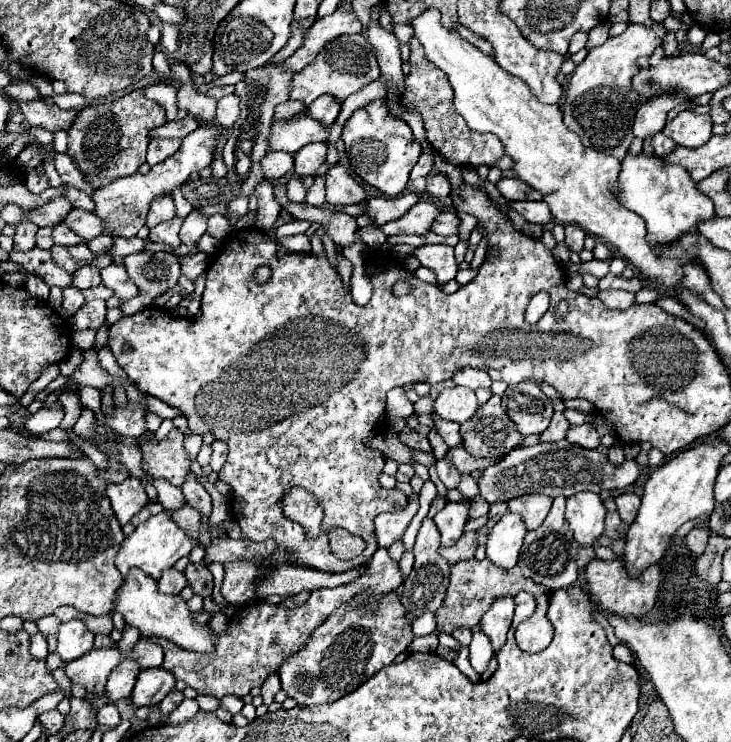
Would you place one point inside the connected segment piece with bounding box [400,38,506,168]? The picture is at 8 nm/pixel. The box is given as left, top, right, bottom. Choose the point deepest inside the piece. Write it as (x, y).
(427, 90)

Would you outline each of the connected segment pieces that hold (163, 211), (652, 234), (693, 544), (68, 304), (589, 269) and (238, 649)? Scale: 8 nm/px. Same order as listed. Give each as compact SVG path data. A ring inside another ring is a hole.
M162 194L160 198L152 200L150 204L150 210L148 210L148 220L146 220L146 226L152 228L160 222L166 222L168 218L174 218L176 214L176 208L174 208L174 198L172 194Z
M626 154L618 174L616 196L628 210L646 220L648 240L654 246L672 242L684 232L694 232L698 220L708 220L714 216L712 200L696 188L690 174L682 166L668 164L654 154Z
M696 526L696 528L692 528L692 530L688 532L686 544L688 544L688 548L690 548L694 554L700 556L700 554L704 552L706 544L708 544L708 538L710 538L708 526Z
M68 286L68 288L64 288L62 294L64 294L62 308L66 310L68 316L72 316L72 314L84 304L84 296L82 296L82 292L80 292L76 286Z
M582 262L580 264L580 274L592 274L596 278L604 278L608 274L610 262Z
M378 548L370 564L372 564L372 574L368 574L368 578L360 578L360 582L352 582L352 586L314 590L310 592L310 598L302 606L296 606L292 610L270 604L270 602L260 602L260 600L250 602L248 606L242 606L240 614L232 618L228 632L216 638L216 650L210 656L192 654L188 650L180 650L180 646L172 646L172 642L160 642L156 638L150 638L150 642L156 642L164 648L162 668L172 672L176 680L184 680L198 694L210 694L216 698L232 694L232 696L244 698L252 688L262 686L266 676L270 672L276 672L288 654L292 654L302 644L306 644L308 634L316 626L320 626L320 622L324 622L324 618L328 618L330 612L344 606L356 594L364 590L372 590L374 598L380 598L380 594L388 594L404 582L400 566L396 560L388 556L388 550Z

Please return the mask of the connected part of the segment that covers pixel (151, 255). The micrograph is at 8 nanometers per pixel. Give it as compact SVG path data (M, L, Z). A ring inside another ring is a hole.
M140 252L140 254L132 254L128 258L124 258L124 266L128 276L136 282L136 286L142 290L140 296L136 296L124 303L120 308L124 315L130 316L145 310L152 306L156 296L172 290L178 282L180 276L180 262L174 254L168 252Z

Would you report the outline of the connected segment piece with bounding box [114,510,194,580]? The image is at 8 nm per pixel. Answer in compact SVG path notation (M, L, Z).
M164 510L162 514L156 514L156 516L148 518L146 522L142 522L140 526L136 526L136 530L124 540L114 562L124 578L130 574L132 568L140 568L144 572L150 572L150 576L154 580L158 580L162 576L162 570L172 568L176 564L176 560L182 556L188 556L192 548L194 548L194 542L186 536L184 530L180 530L176 526L176 522L172 522L168 512Z

